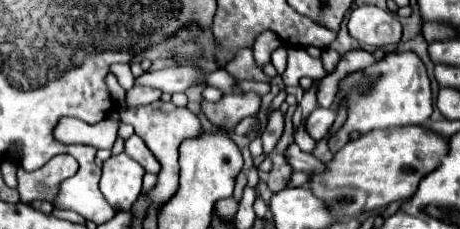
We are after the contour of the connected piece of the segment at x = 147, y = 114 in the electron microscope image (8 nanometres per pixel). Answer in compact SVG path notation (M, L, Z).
M164 100L128 108L120 116L122 116L124 122L130 122L134 126L136 134L146 142L146 146L154 152L154 156L162 164L162 170L158 174L158 184L150 192L150 200L158 202L162 206L162 204L166 204L174 196L174 192L178 188L178 146L180 146L180 142L184 138L198 136L202 132L202 126L200 126L198 118L188 108L178 108L172 102L164 102Z

